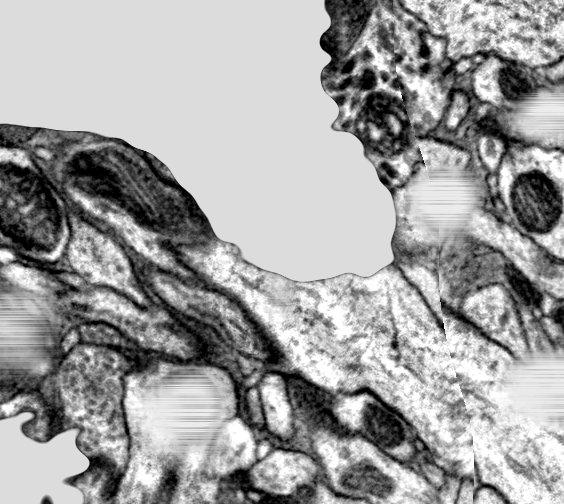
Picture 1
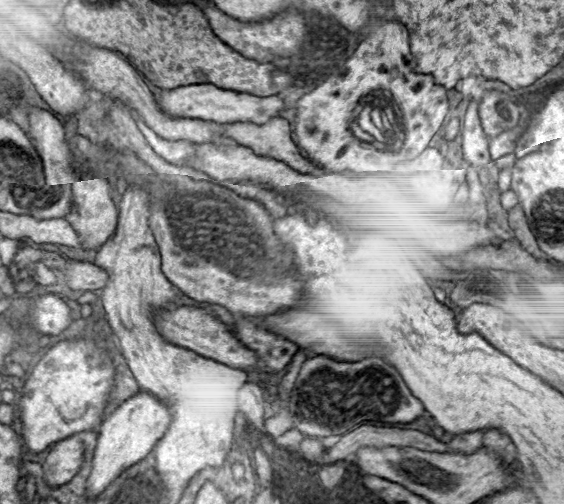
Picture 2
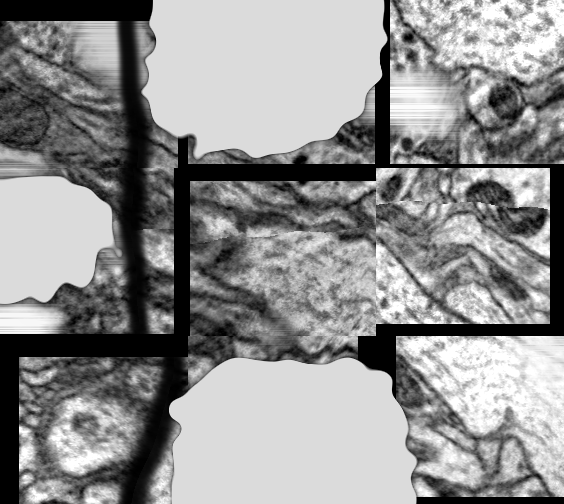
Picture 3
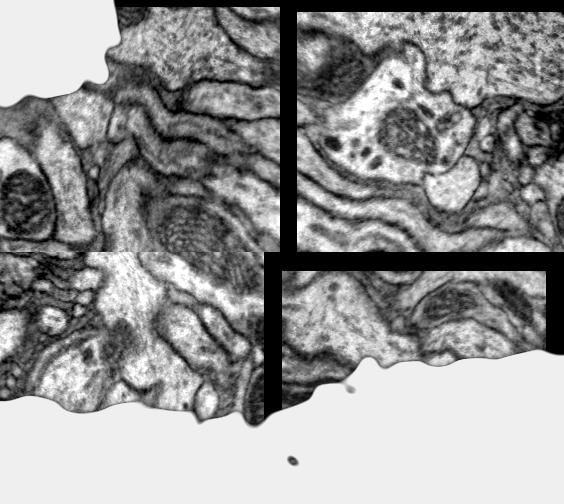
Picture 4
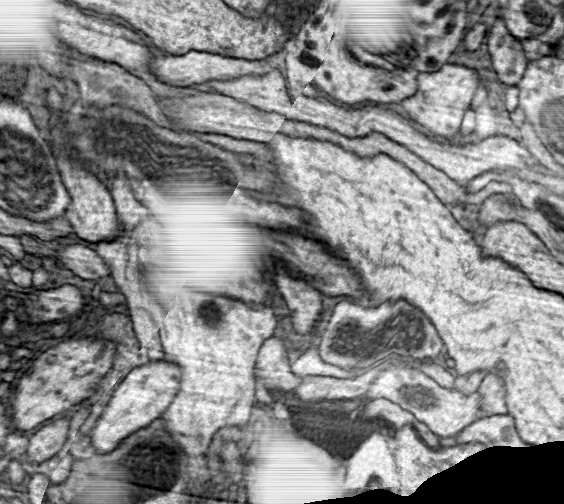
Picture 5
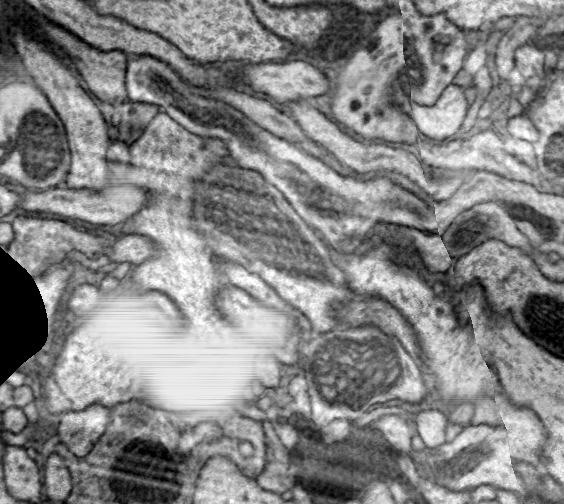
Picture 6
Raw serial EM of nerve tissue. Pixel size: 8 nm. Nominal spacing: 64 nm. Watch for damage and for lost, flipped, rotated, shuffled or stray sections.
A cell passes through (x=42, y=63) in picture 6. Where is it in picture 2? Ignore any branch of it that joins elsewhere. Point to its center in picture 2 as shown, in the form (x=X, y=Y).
(x=94, y=217)

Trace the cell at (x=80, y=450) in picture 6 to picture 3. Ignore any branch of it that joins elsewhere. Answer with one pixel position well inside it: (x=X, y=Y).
(x=103, y=498)

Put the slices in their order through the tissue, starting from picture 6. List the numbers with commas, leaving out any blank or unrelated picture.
6, 4, 2, 5, 3, 1

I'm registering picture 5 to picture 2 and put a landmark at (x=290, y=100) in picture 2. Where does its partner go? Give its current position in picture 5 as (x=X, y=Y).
(x=281, y=58)

